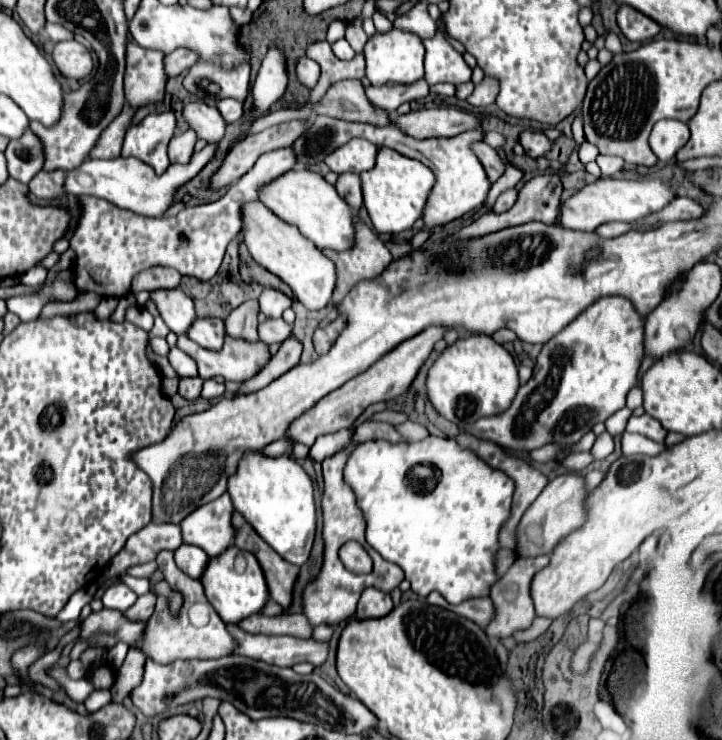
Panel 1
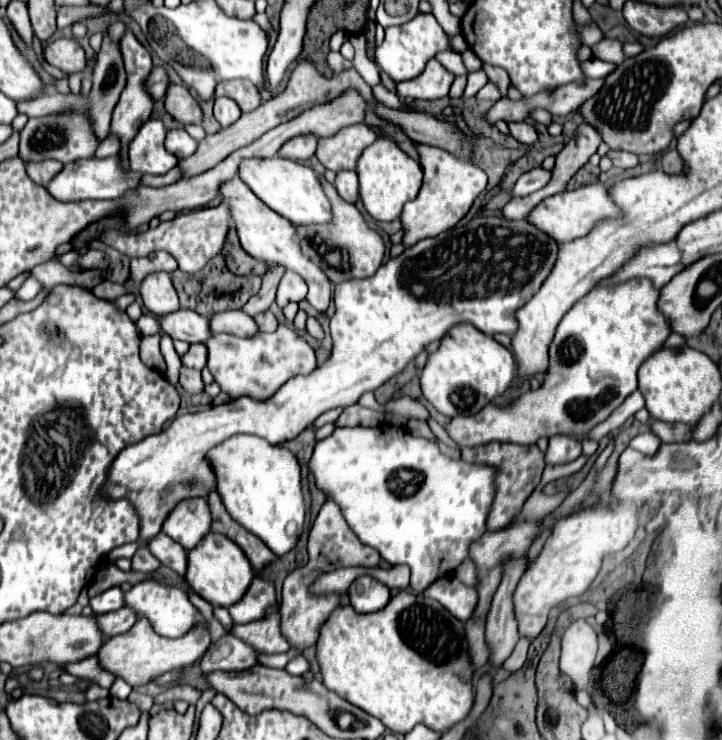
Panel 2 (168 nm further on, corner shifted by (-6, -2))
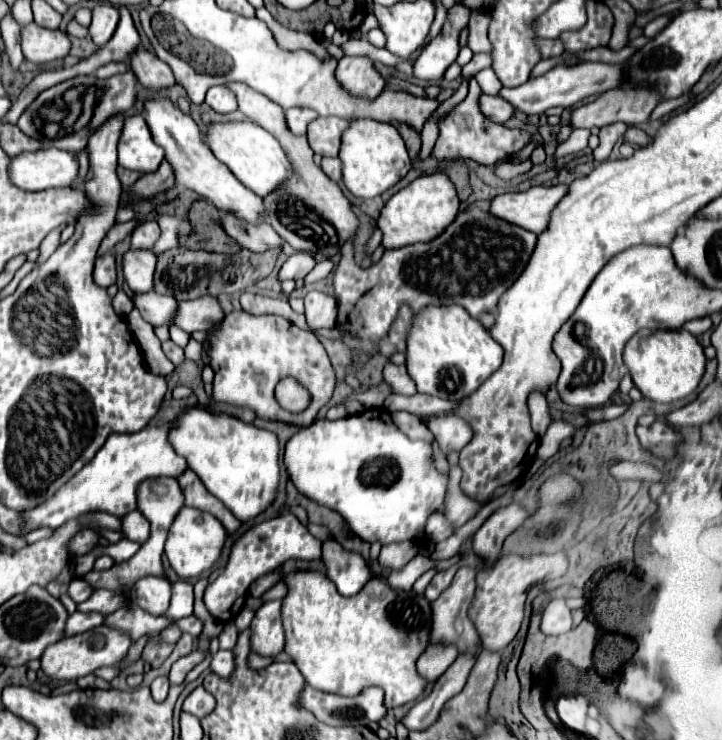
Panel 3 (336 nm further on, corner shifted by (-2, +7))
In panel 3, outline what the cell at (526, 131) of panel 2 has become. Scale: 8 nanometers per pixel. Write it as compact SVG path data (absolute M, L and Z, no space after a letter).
M480 95L478 99L478 105L480 105L480 111L484 111L484 115L494 121L494 123L506 123L512 113L514 113L514 107L506 103L506 99L502 99L500 95Z

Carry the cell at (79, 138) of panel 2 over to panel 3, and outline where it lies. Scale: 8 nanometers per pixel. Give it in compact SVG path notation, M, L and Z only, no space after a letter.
M132 71L100 79L96 75L78 75L42 91L32 105L20 115L18 127L38 139L44 147L56 147L70 153L82 151L88 137L104 125L112 115L124 113L134 105L136 99L136 77Z

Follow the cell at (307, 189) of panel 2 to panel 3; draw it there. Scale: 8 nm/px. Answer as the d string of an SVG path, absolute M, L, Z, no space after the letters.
M216 121L206 129L206 141L212 153L232 171L232 175L250 191L264 197L282 185L290 175L292 167L286 159L280 143L252 121Z

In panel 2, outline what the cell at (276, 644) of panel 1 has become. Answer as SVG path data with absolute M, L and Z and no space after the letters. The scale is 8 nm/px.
M226 632L218 642L214 642L200 660L202 672L248 670L256 664L258 664L258 650L230 632Z

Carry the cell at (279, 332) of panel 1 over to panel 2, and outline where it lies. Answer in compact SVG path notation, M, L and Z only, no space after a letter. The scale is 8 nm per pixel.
M228 310L228 312L220 312L220 314L212 316L210 328L212 328L212 334L228 332L228 334L236 334L236 336L256 336L260 332L254 318L250 318L242 310Z

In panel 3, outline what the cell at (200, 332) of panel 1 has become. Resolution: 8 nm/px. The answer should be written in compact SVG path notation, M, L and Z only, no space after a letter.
M148 291L144 295L134 293L132 301L140 315L152 325L168 325L178 307L176 299L170 299L168 295L160 295L156 291Z

